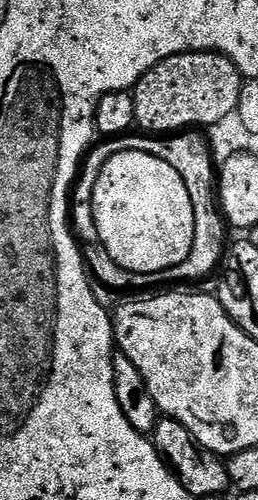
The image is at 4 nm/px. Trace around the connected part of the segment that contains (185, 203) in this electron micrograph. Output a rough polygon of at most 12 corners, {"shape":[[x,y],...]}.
{"shape":[[113,154],[92,192],[111,264],[148,276],[193,250],[169,162]]}

